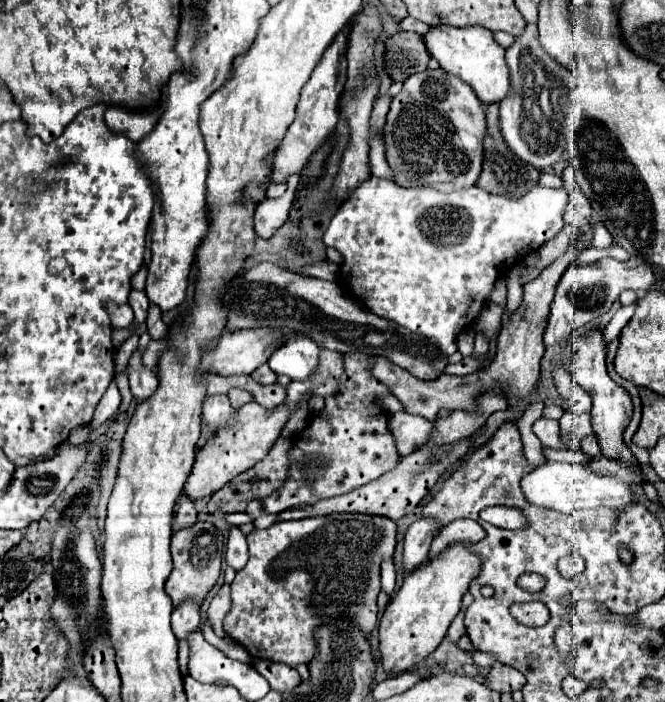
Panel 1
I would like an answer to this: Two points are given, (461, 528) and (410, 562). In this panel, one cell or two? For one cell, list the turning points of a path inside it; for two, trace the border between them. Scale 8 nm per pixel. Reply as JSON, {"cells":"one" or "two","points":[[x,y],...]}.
{"cells":"two","points":[[428,561],[427,556],[429,554],[431,544],[433,540],[439,535],[440,530]]}

